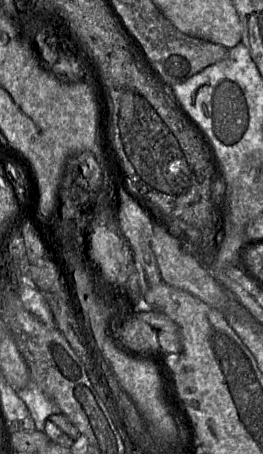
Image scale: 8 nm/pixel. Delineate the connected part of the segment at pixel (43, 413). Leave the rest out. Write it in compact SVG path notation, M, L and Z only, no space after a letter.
M31 380L25 388L17 391L17 395L26 404L36 431L44 430L49 416L62 413L60 408Z

